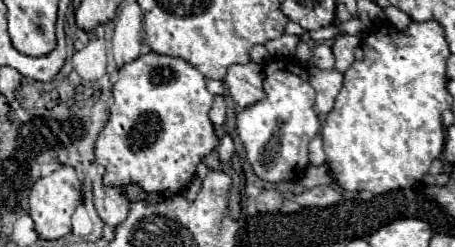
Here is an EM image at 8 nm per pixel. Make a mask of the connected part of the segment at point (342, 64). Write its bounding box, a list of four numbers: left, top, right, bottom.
[332,33,362,71]

